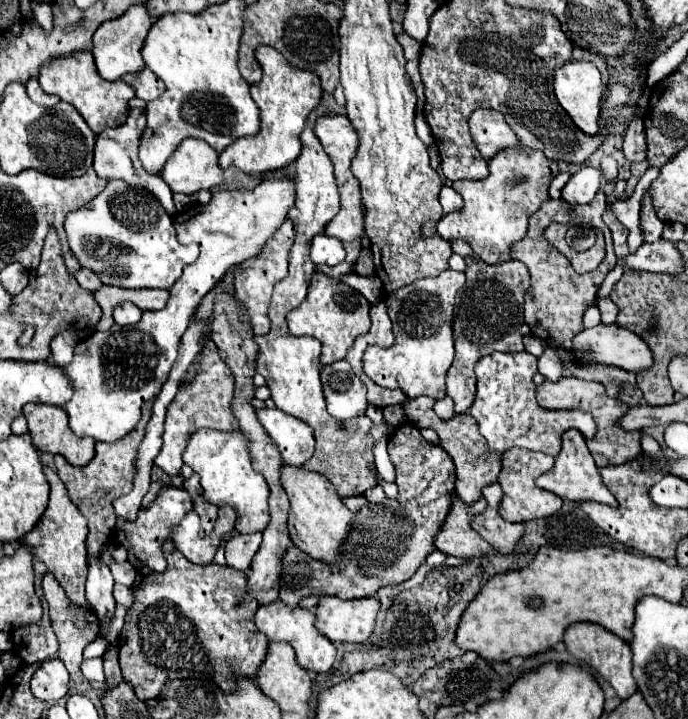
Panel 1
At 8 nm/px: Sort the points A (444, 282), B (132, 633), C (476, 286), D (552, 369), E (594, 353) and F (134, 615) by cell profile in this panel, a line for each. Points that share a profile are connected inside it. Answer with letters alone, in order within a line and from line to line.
A
B F
C
D
E

